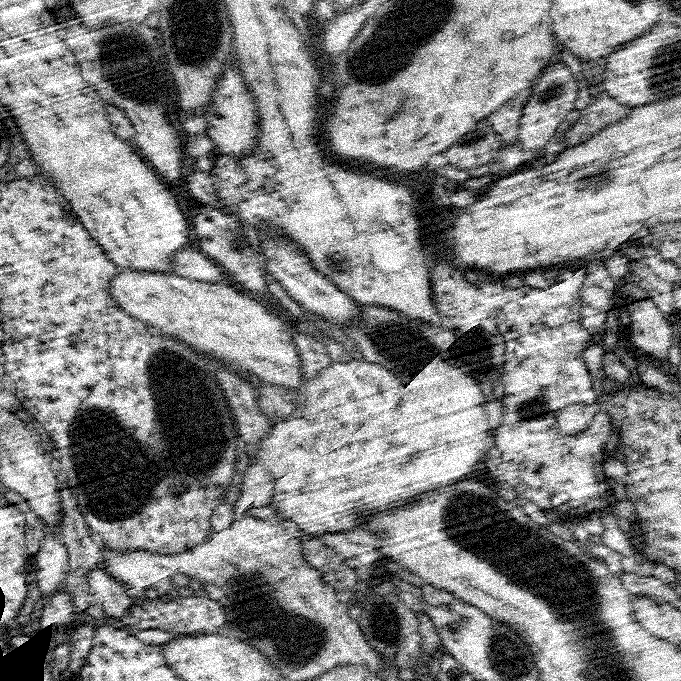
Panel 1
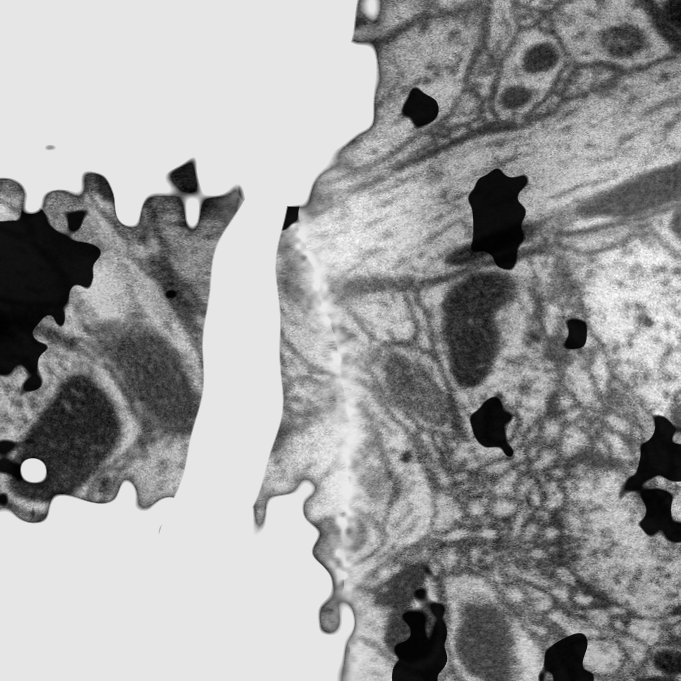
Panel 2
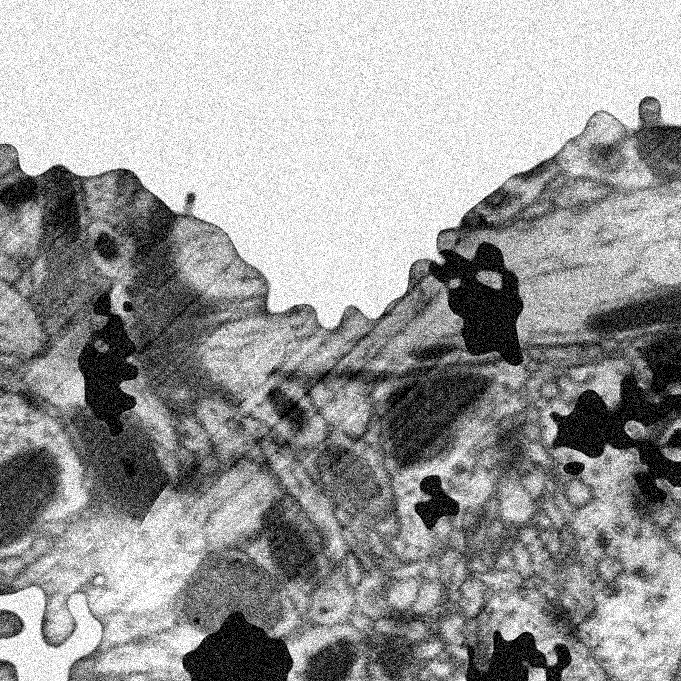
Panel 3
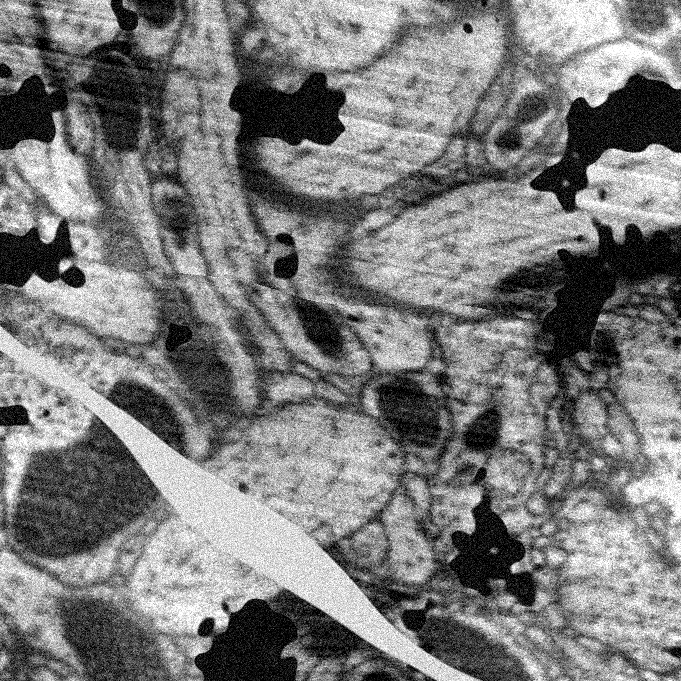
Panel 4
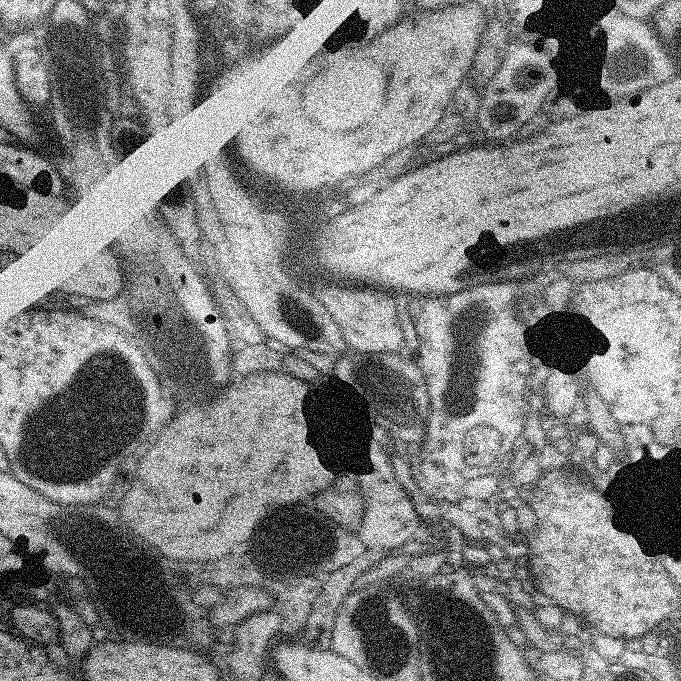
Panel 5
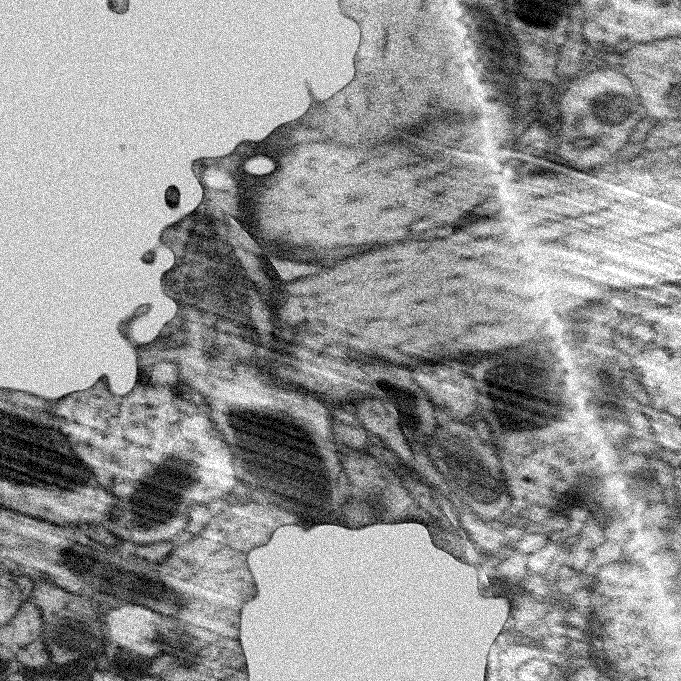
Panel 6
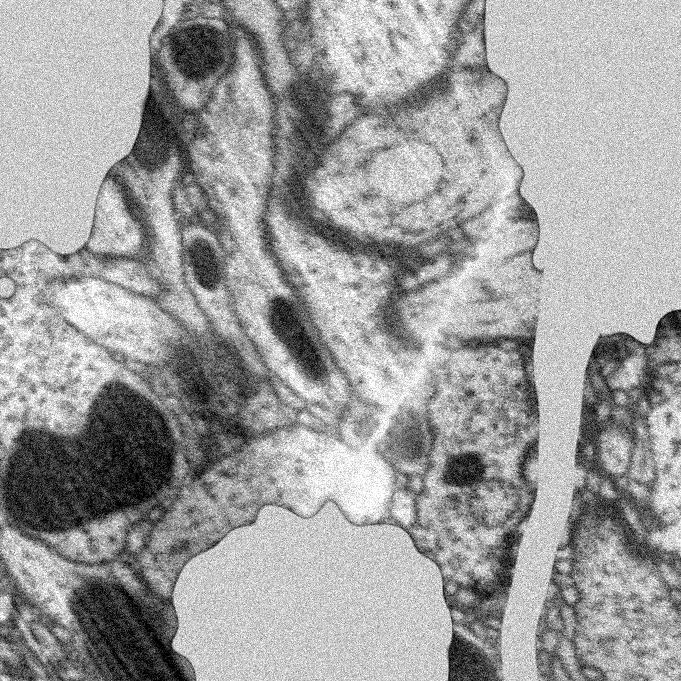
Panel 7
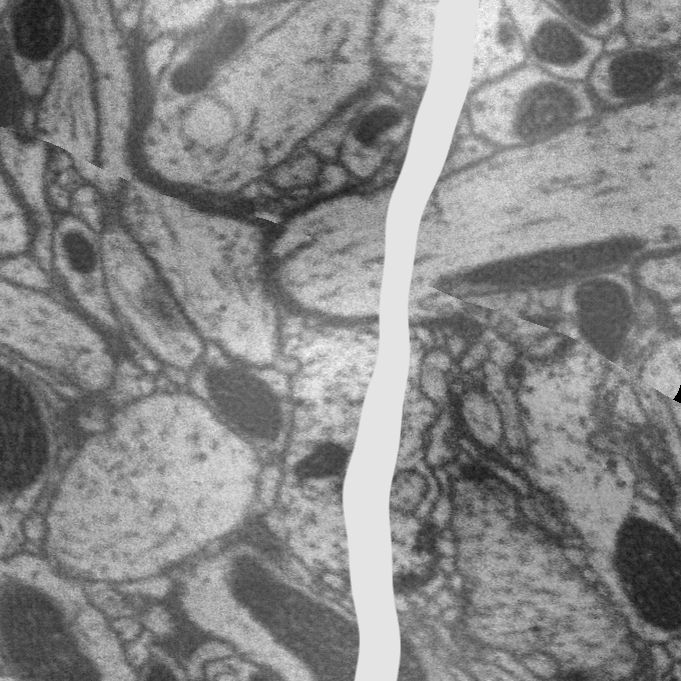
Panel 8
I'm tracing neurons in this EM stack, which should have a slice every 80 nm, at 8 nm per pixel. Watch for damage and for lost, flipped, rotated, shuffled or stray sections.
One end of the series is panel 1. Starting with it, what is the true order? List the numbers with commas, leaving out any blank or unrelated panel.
1, 8, 7, 4, 5, 2, 3, 6

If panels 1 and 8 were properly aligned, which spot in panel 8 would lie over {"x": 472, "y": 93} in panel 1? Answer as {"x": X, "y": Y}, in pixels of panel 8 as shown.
{"x": 279, "y": 116}

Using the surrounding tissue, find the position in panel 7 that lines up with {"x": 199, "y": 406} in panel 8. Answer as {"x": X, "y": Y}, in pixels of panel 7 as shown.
{"x": 338, "y": 437}

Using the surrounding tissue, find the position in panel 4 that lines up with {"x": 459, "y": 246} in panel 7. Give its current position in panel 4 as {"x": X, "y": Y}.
{"x": 415, "y": 191}

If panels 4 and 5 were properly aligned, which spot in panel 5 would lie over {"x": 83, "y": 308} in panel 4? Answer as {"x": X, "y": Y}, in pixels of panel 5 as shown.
{"x": 30, "y": 240}

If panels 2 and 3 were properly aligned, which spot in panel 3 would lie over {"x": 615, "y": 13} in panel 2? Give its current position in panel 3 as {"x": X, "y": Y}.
{"x": 608, "y": 133}

